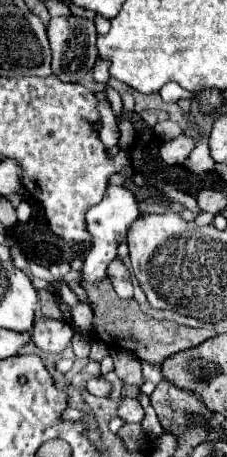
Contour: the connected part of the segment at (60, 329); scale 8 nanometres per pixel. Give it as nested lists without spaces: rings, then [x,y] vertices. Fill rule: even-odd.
[[[39,316],[33,326],[33,342],[47,354],[61,354],[73,338],[73,328],[65,320]]]

